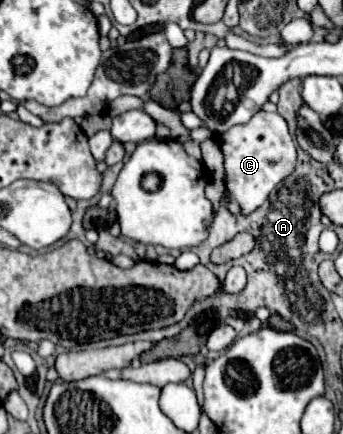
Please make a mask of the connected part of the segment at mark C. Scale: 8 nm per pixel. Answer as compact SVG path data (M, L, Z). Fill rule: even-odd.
M258 111L248 123L234 125L216 135L220 151L224 155L226 191L232 201L240 205L242 215L256 211L268 197L268 193L284 181L286 173L292 173L296 163L296 147L288 131L288 123L278 113Z

